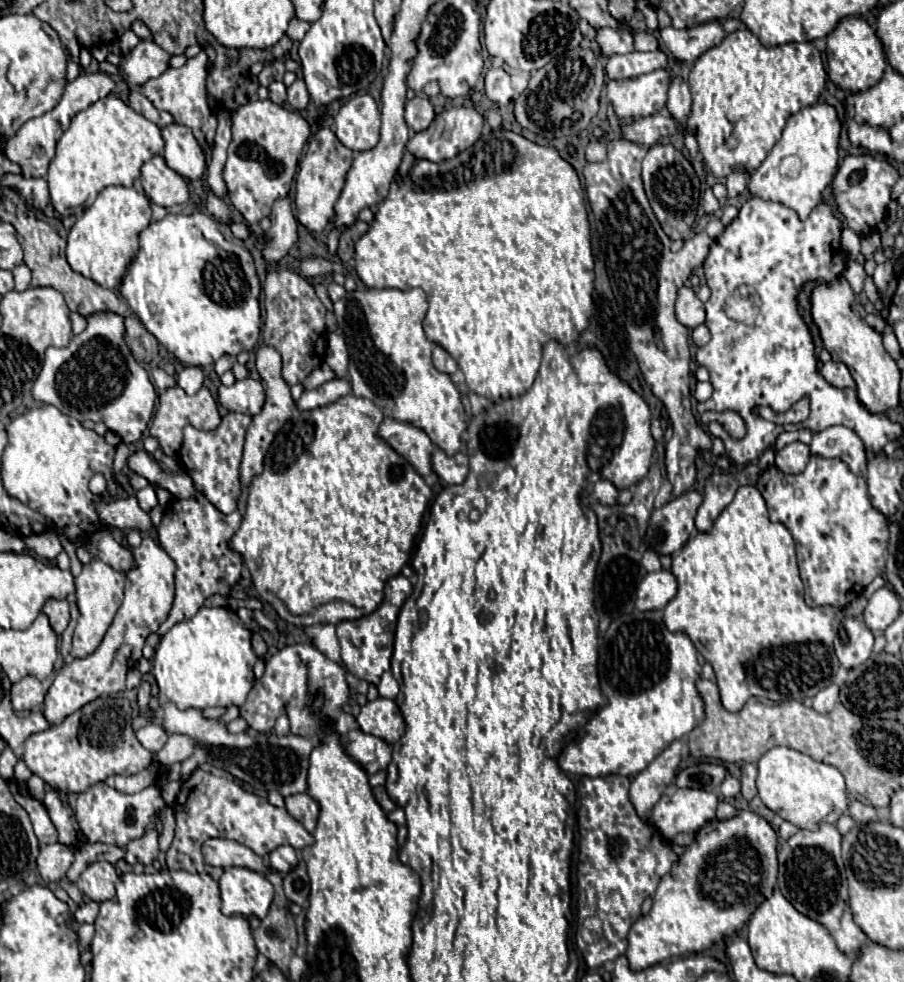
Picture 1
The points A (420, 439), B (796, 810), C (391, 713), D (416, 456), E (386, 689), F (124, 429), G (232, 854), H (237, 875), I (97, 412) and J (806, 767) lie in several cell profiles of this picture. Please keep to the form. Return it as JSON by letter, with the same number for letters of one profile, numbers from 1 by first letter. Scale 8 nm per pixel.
{"A":1,"B":2,"C":3,"D":1,"E":4,"F":5,"G":6,"H":7,"I":5,"J":2}

